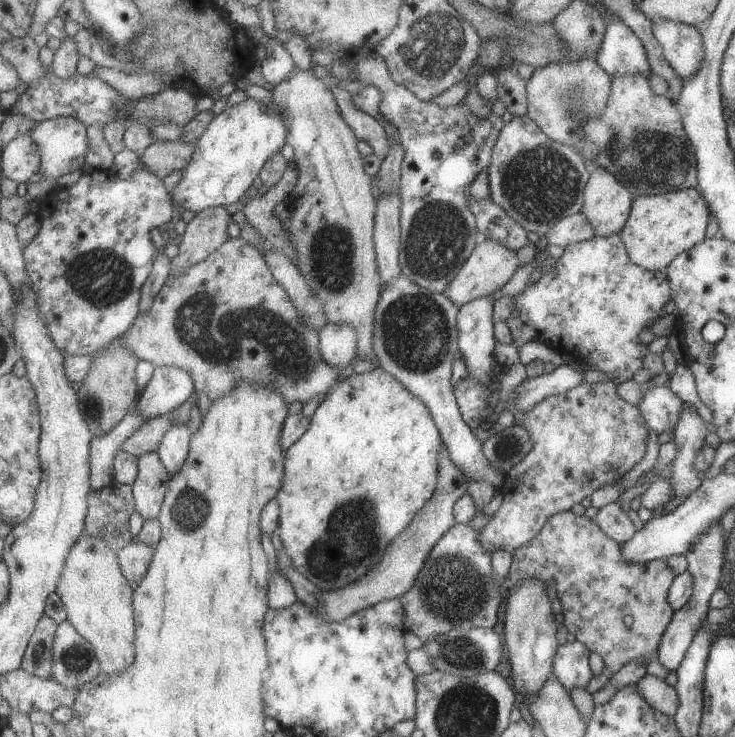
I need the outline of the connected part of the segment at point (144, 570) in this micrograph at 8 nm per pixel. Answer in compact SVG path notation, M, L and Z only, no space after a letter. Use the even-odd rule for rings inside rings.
M138 542L130 544L118 551L121 560L122 570L130 581L137 581L139 584L148 576L148 570L156 558L156 546L148 546Z

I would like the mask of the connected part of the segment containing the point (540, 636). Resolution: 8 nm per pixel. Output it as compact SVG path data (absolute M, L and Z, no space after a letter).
M526 578L520 588L507 590L504 642L512 665L514 690L518 690L518 694L522 694L523 697L536 694L554 671L554 658L559 646L556 640L558 625L548 599L547 589L544 582L540 582L538 578Z

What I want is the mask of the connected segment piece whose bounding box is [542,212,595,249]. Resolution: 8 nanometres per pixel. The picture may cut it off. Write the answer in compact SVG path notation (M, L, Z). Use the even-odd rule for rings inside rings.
M582 212L560 220L556 226L546 232L543 245L554 245L563 249L570 244L591 240L595 237L594 228Z

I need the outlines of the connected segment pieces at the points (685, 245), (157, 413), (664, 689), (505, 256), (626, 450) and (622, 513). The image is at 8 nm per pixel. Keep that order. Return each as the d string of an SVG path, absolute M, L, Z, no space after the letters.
M697 188L667 194L634 197L626 226L619 232L628 257L648 271L662 271L682 252L706 239L710 209Z
M162 366L155 370L138 408L142 416L157 418L177 410L198 391L194 374L180 366Z
M646 674L636 682L636 688L648 706L667 716L676 715L680 702L678 702L678 692L671 681Z
M481 238L469 261L462 266L458 276L450 284L450 289L446 295L452 298L459 308L475 299L486 297L488 294L494 295L506 285L521 266L522 262L520 262L516 251L502 246L502 242L496 242L490 238Z
M610 380L597 384L582 383L567 392L544 398L524 414L525 419L518 426L530 434L530 442L534 446L522 462L506 474L507 487L502 490L504 502L490 522L478 531L482 546L491 555L498 550L514 554L526 542L536 538L553 515L570 511L574 504L591 498L594 491L605 485L621 482L625 474L644 458L649 427L640 410L624 401L616 389L617 385Z
M619 503L608 504L597 510L598 527L615 542L626 544L637 534L636 526L630 520L627 508Z

